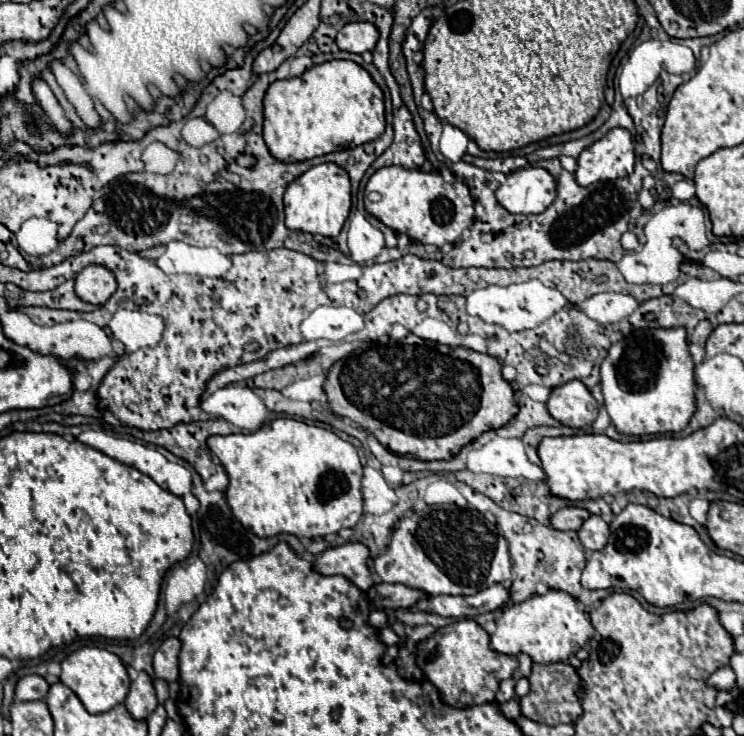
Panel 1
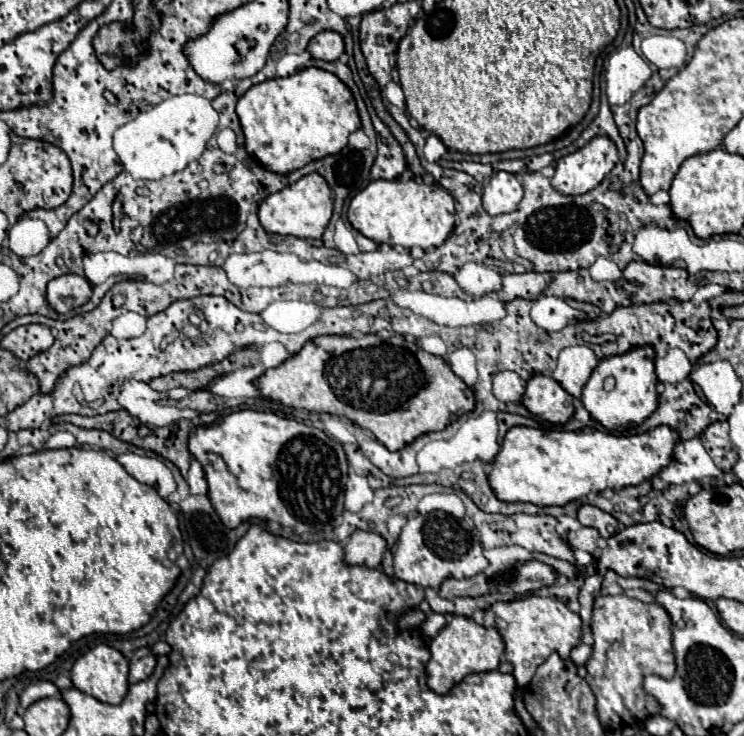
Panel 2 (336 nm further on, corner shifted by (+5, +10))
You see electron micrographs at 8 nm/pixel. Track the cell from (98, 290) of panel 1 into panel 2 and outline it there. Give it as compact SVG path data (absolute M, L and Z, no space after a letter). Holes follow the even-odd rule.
M76 274L58 276L48 282L46 286L46 300L58 312L66 314L82 304L86 304L92 296L92 288L86 278Z

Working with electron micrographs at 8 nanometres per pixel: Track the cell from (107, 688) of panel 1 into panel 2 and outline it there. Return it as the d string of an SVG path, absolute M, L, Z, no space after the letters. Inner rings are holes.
M100 644L76 660L70 678L80 692L120 704L128 694L128 660L116 648Z

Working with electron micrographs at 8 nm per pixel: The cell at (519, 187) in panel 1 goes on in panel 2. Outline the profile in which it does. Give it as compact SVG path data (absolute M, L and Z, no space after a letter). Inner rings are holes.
M498 172L490 178L488 186L484 186L482 192L482 206L490 216L514 212L524 196L522 184L514 174Z

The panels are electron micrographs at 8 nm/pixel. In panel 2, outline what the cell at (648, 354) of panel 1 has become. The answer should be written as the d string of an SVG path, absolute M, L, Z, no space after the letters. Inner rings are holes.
M650 346L634 348L620 356L604 358L598 368L592 372L588 384L582 390L582 404L590 412L590 416L600 422L608 430L626 430L630 426L642 424L656 408L658 408L658 394L656 394L656 374L654 374L654 350ZM608 376L616 378L616 386L606 392L604 380Z

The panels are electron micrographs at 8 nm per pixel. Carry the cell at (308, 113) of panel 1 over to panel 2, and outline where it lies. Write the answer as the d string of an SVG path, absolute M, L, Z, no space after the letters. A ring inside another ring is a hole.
M306 68L286 78L272 78L262 84L252 86L236 104L236 114L240 118L240 126L244 132L244 148L246 152L260 162L262 168L288 174L306 166L312 160L320 160L330 154L338 154L346 144L348 136L360 128L360 118L356 110L356 102L348 86L338 80L334 74L320 68Z

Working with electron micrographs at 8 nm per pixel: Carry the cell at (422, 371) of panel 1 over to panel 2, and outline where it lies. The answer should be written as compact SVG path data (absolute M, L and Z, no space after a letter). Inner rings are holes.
M366 334L362 338L318 336L304 344L298 354L290 356L280 366L268 368L256 380L256 388L260 390L262 398L276 400L284 406L344 416L370 430L388 450L400 450L426 432L444 430L450 422L474 410L472 390L450 370L446 360L424 352L416 346L414 338L404 336L390 340L380 340L376 334Z

